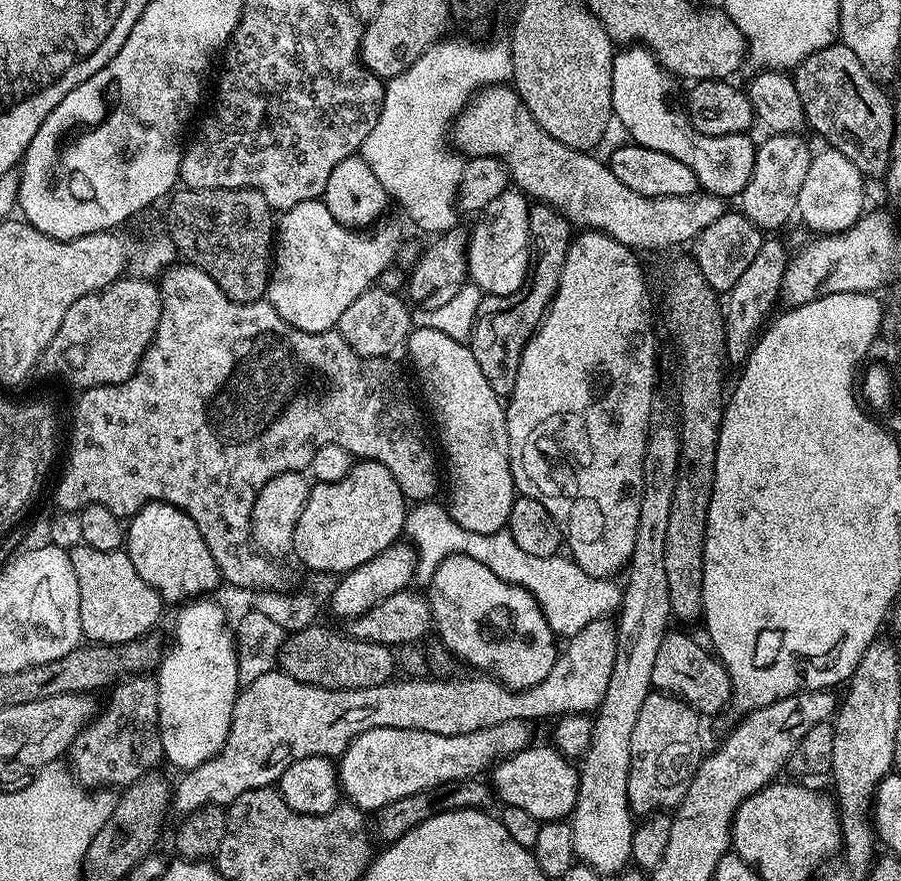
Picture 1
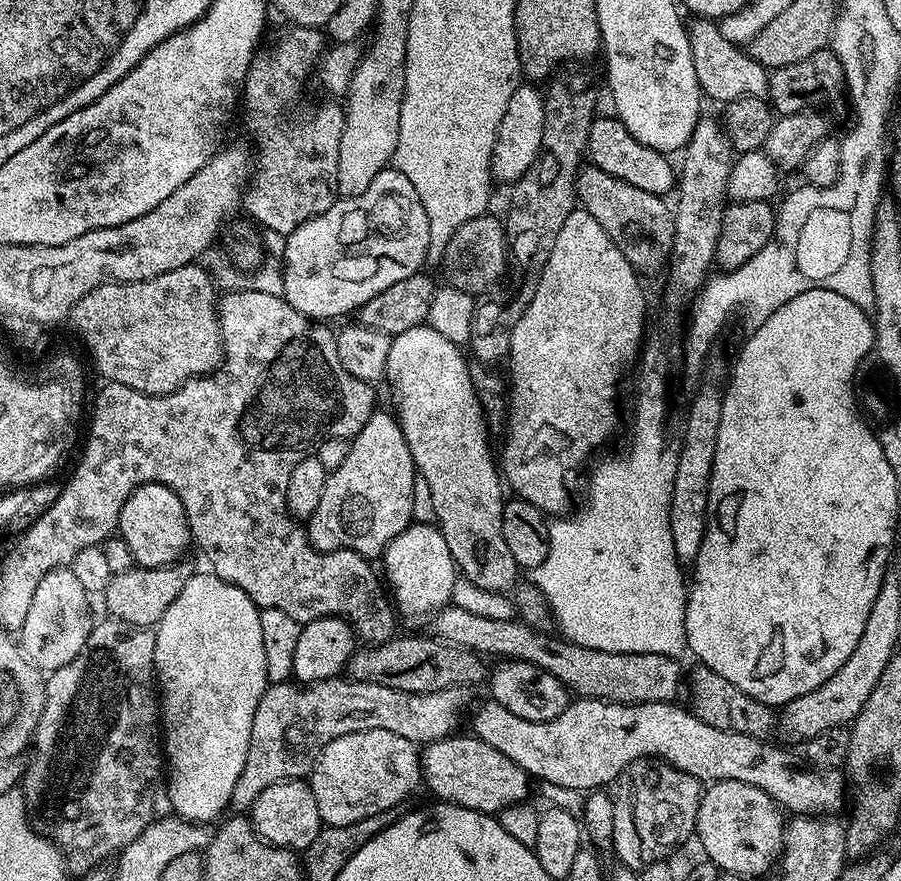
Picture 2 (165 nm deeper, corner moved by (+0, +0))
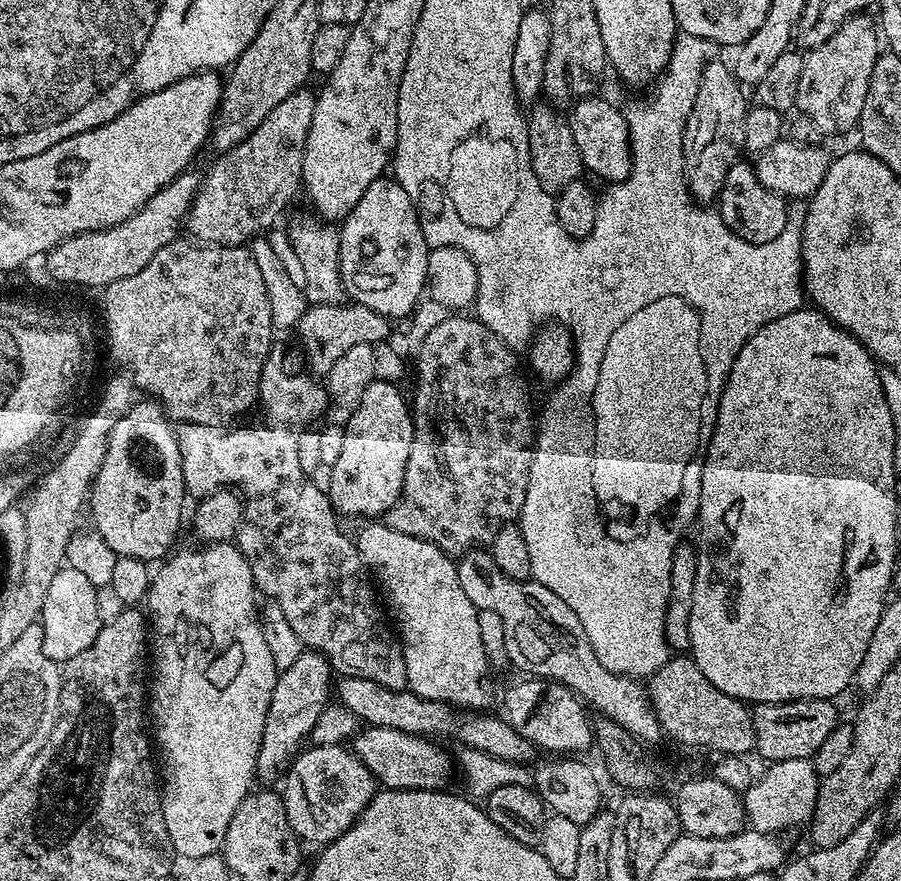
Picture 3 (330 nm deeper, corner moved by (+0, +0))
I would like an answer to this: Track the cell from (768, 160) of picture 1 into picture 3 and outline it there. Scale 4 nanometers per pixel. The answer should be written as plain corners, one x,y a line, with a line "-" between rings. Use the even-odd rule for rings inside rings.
864,14
852,17
834,35
826,38
822,46
811,49
804,56
794,108
799,115
809,116
818,125
818,130
829,137
836,136
839,132
848,132
851,128
853,131
859,125
862,105
866,103
866,90
870,90
870,74
874,71
874,62
882,54
882,40
878,35
877,25
873,21
872,25
866,17

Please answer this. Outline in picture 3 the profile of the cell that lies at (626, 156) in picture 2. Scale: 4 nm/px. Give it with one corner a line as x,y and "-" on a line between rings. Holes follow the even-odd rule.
600,94
587,96
573,104
566,119
570,134
574,134
574,146
582,154
582,162
589,173
601,176
607,182
625,180
632,173
632,142
628,137
628,117

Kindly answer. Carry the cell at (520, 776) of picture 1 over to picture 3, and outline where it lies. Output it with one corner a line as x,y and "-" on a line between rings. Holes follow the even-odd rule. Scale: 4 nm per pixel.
368,726
357,731
350,748
364,763
366,770
370,770
377,785
385,789
439,792
451,785
448,783
452,780
452,772
454,776
454,760
449,753
447,756
436,744
439,743
427,736
415,736
402,730

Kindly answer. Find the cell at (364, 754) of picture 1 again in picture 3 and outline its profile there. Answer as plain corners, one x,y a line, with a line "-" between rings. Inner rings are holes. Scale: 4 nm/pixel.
317,744
305,747
288,765
288,770
282,777
283,784
282,799
286,806
286,818
297,840
305,845
317,844
317,846
333,844
342,834
346,834
346,830
354,826
362,810
366,810
366,806
375,798
378,791
376,779
372,777
370,770
366,770
366,766
356,757
356,753
344,744

